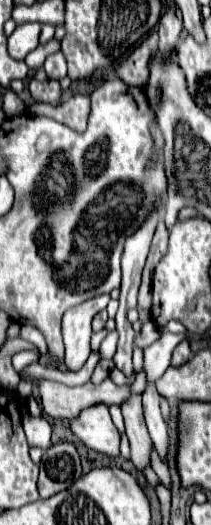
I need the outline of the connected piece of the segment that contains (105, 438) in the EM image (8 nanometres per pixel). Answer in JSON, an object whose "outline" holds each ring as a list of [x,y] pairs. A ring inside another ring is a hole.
{"outline":[[[92,406],[88,410],[84,410],[84,414],[80,414],[78,420],[72,420],[72,432],[90,448],[96,450],[100,454],[106,454],[110,458],[116,458],[120,454],[120,434],[110,418],[108,406]]]}

